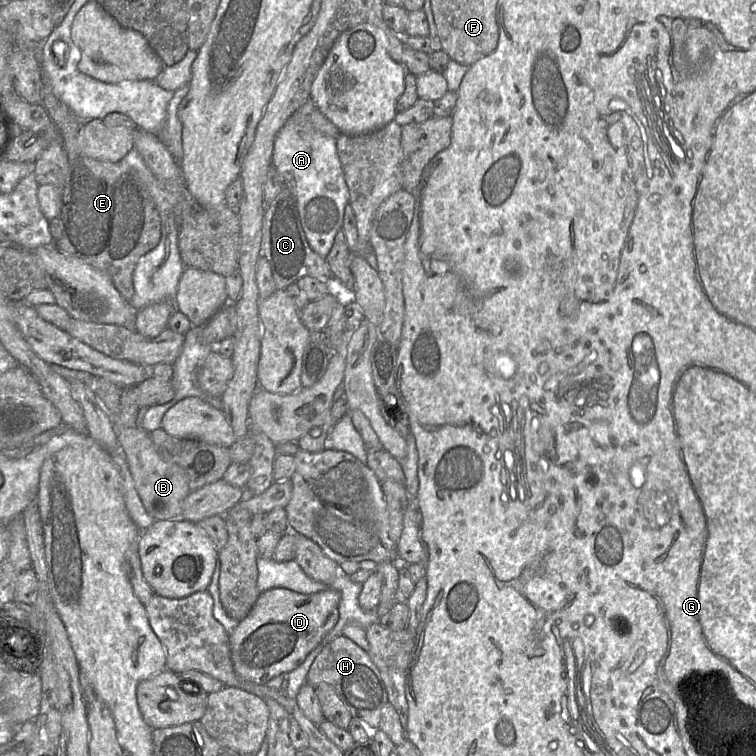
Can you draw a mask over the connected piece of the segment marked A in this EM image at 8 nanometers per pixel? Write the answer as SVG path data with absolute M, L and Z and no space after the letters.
M288 119L276 135L272 154L274 166L283 184L296 196L303 230L310 247L327 258L336 234L343 227L349 189L337 154L336 139L315 130L298 131Z

